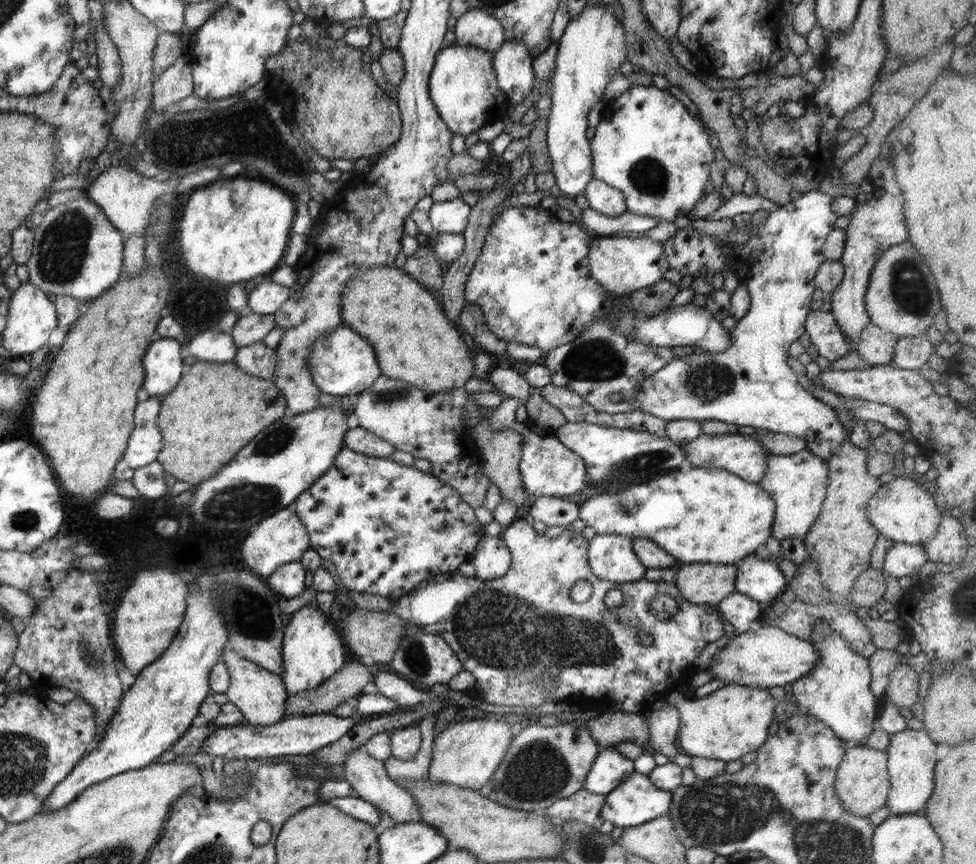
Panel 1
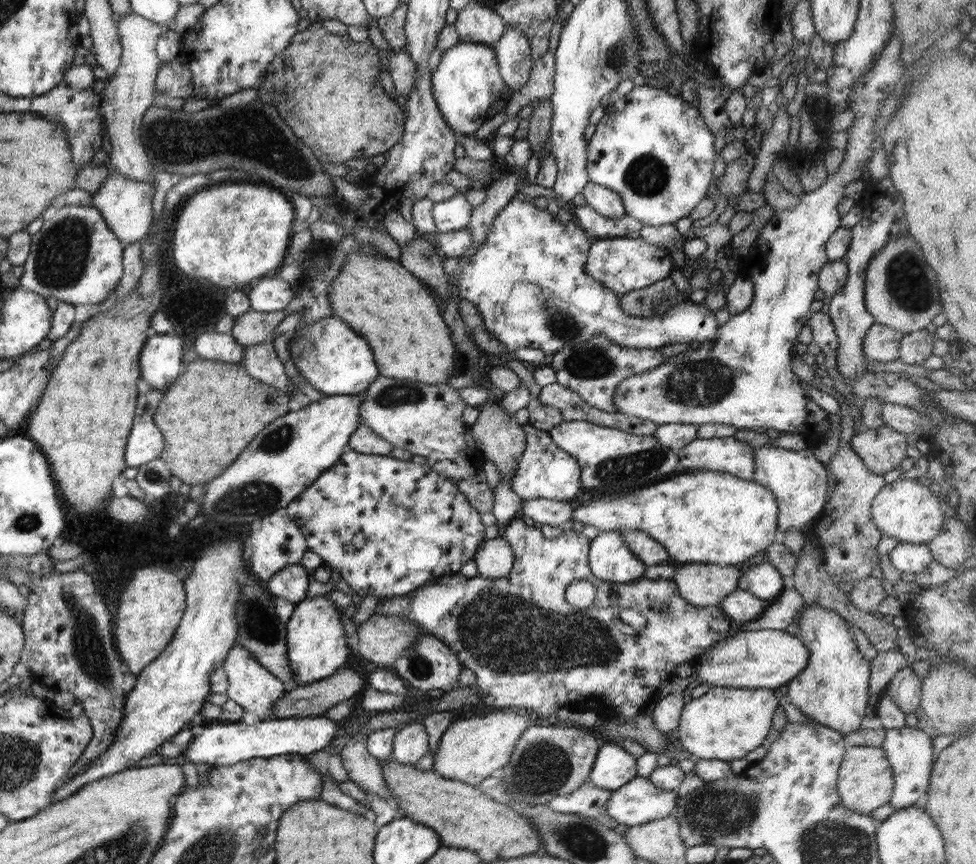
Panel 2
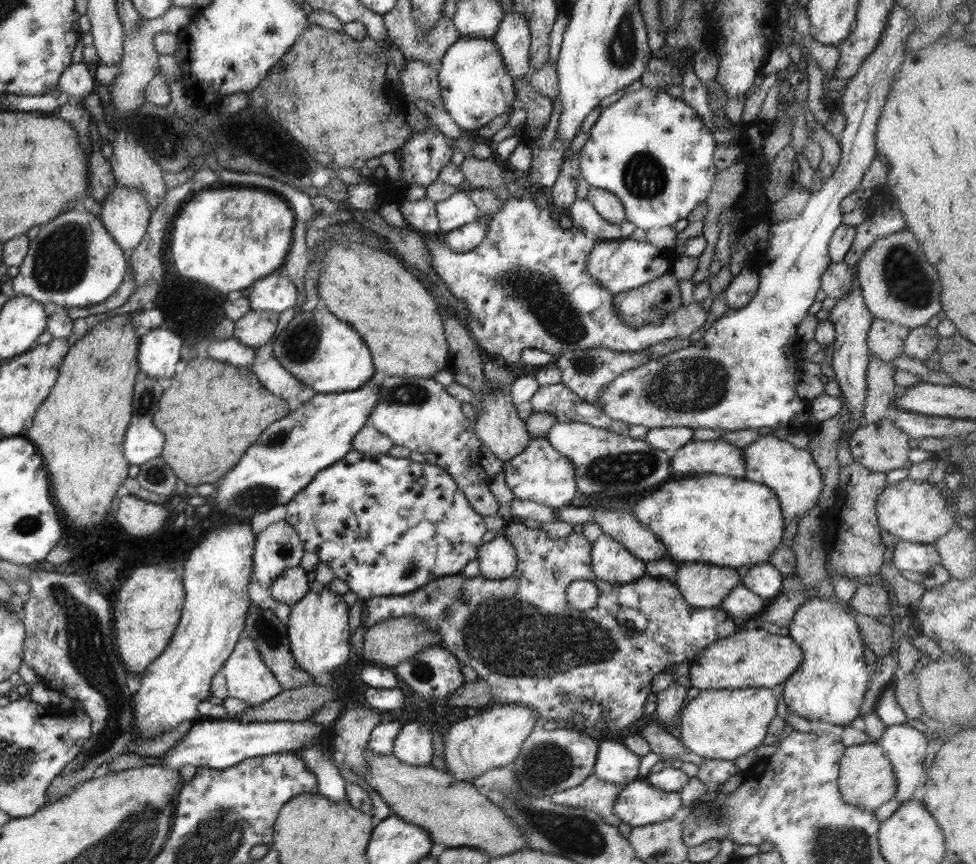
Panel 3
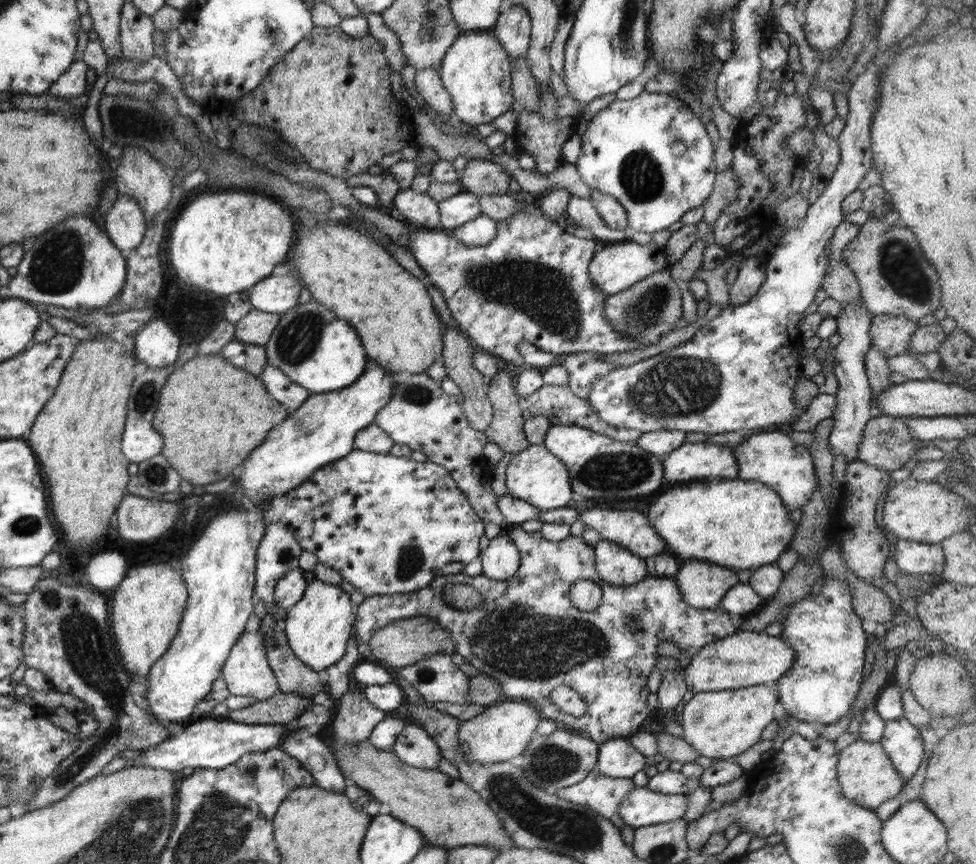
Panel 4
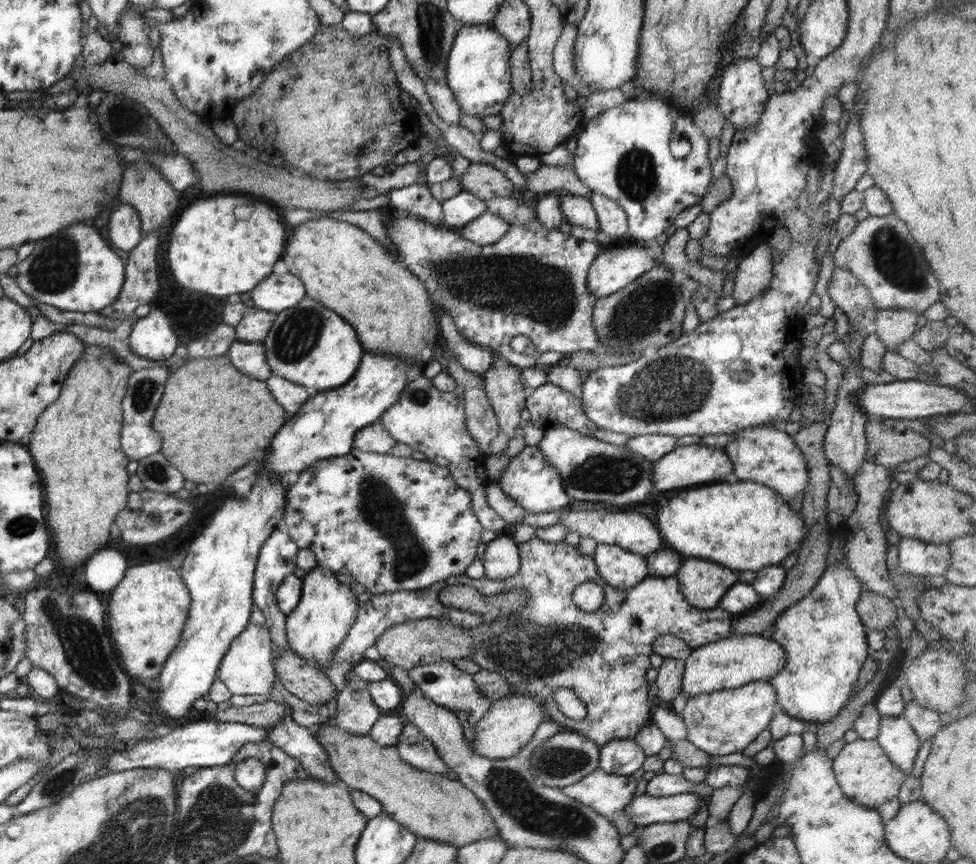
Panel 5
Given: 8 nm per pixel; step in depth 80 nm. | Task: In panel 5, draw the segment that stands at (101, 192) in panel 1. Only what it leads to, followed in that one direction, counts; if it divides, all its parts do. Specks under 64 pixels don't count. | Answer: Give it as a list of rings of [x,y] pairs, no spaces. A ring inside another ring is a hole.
[[[120,203],[114,207],[108,223],[108,236],[116,248],[126,252],[142,240],[140,217],[133,206]]]

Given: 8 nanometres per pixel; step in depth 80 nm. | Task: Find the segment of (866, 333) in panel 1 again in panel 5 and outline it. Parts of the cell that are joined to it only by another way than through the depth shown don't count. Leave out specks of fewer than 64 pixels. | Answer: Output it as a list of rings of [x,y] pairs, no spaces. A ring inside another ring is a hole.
[[[880,309],[875,318],[875,332],[885,342],[888,351],[896,351],[917,330],[919,312],[906,309]]]

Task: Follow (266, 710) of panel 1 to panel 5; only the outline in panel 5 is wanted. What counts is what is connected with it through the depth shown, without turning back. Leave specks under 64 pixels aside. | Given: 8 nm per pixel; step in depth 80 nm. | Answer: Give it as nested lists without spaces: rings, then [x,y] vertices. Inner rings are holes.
[[[248,625],[228,647],[220,661],[217,678],[229,688],[232,695],[270,696],[277,677],[273,657],[273,642],[268,630],[260,625]]]

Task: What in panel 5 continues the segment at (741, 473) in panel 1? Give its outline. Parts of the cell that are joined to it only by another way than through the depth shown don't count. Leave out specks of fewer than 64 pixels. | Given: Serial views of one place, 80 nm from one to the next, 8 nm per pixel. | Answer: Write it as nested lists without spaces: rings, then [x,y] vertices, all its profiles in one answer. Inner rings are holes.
[[[702,443],[677,446],[672,452],[654,462],[654,496],[672,496],[692,489],[714,483],[725,483],[733,479],[734,468],[724,449],[709,447]]]

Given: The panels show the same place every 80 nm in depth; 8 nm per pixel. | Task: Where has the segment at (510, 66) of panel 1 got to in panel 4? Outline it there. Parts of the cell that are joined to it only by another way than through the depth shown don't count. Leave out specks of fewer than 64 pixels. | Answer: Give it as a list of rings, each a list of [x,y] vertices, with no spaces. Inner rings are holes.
[[[506,3],[492,33],[502,43],[510,60],[526,57],[531,39],[531,19],[522,6]]]

